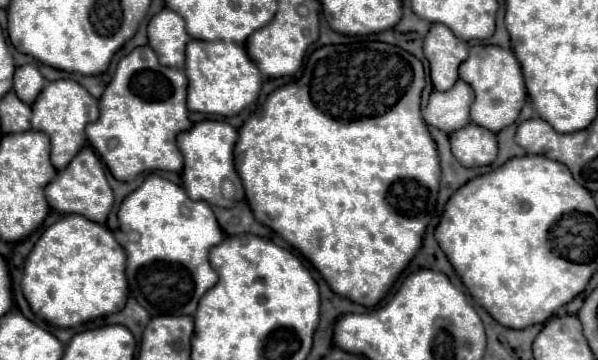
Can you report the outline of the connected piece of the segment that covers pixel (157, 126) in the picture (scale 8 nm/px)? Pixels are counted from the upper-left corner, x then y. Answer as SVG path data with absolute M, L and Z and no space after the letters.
M149 45L135 47L119 61L113 79L99 99L101 115L95 123L87 125L89 143L97 149L115 179L133 181L143 171L179 173L183 169L175 137L179 131L191 127L185 95L185 73L161 65Z

